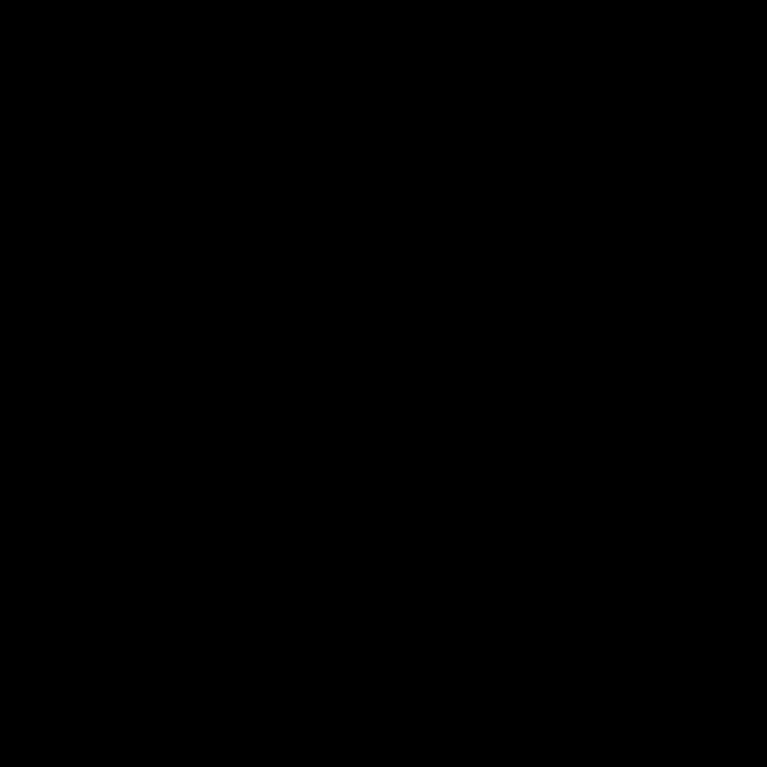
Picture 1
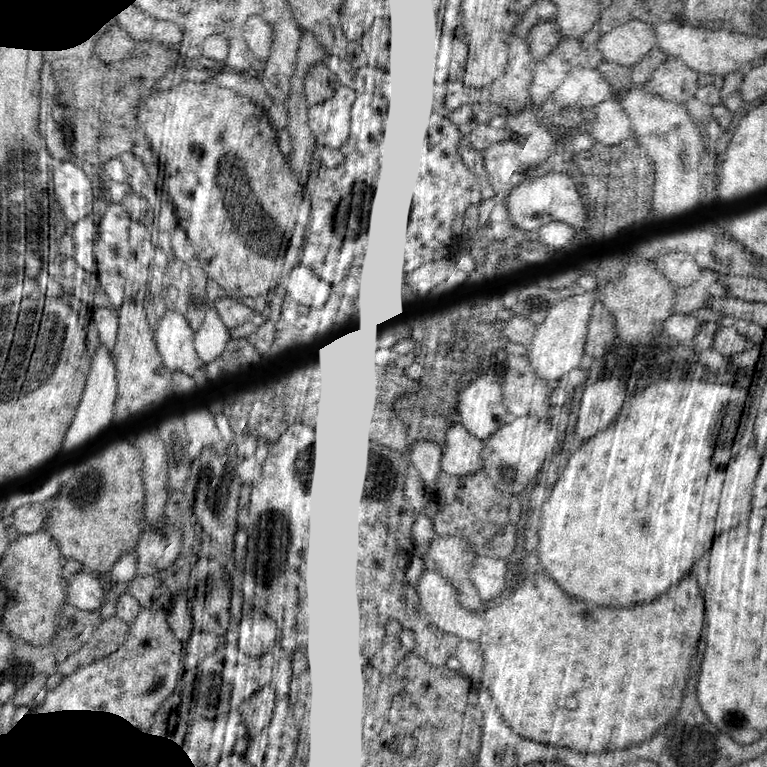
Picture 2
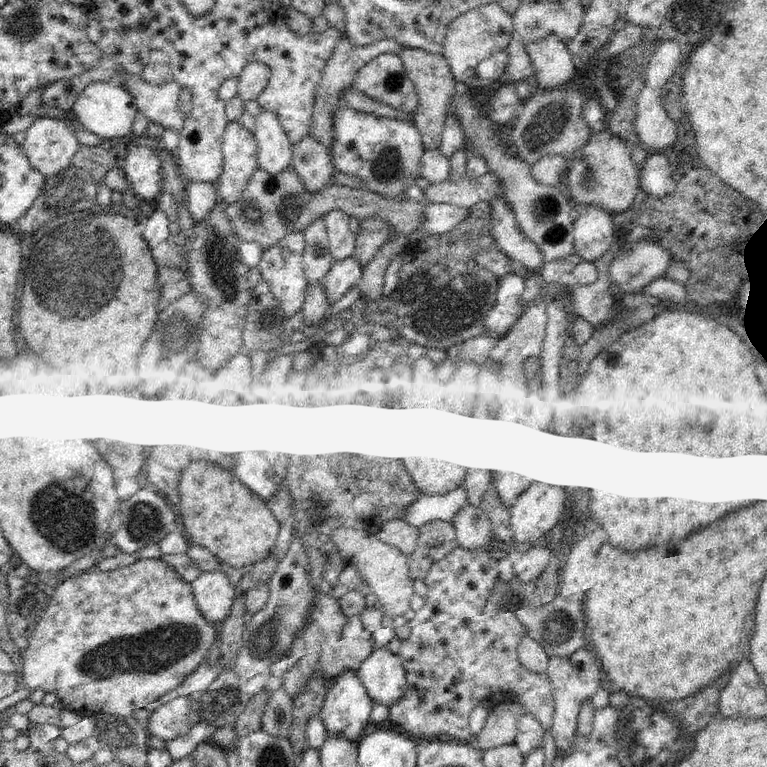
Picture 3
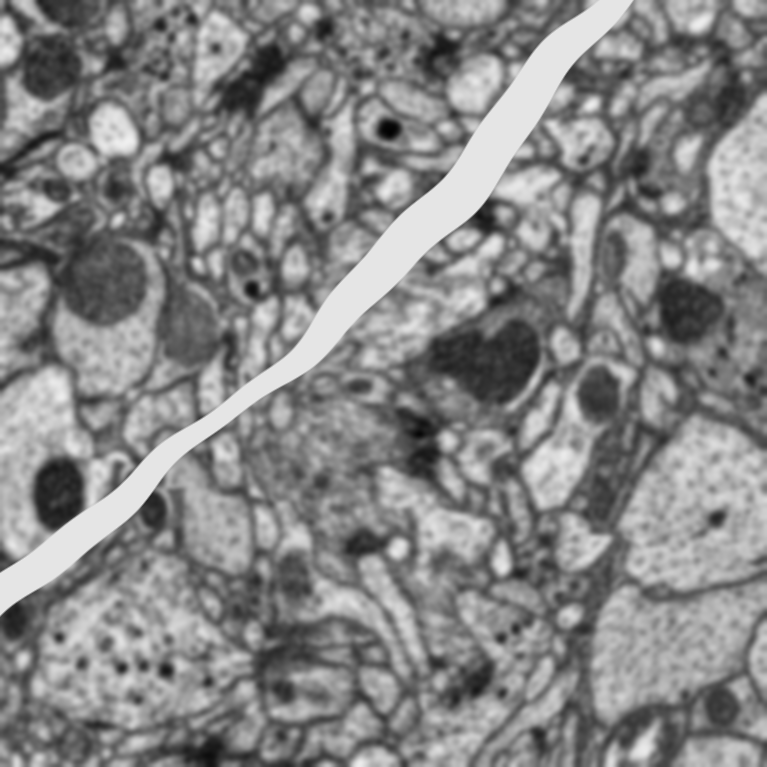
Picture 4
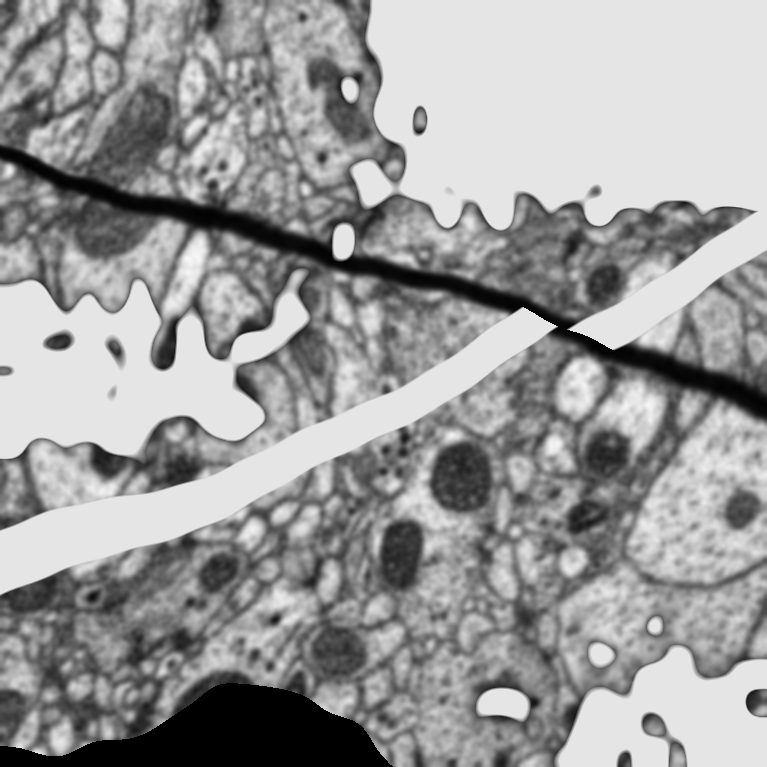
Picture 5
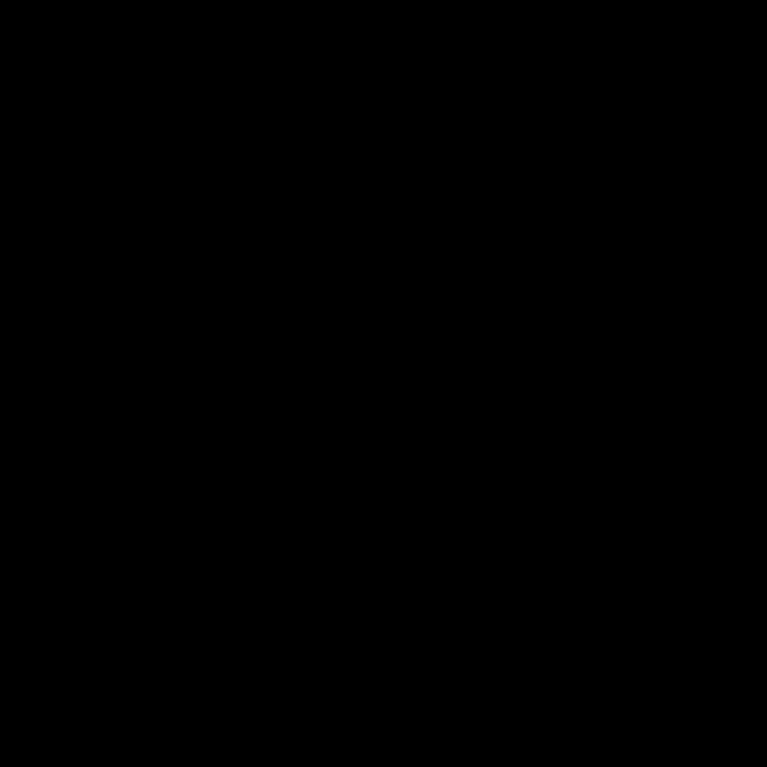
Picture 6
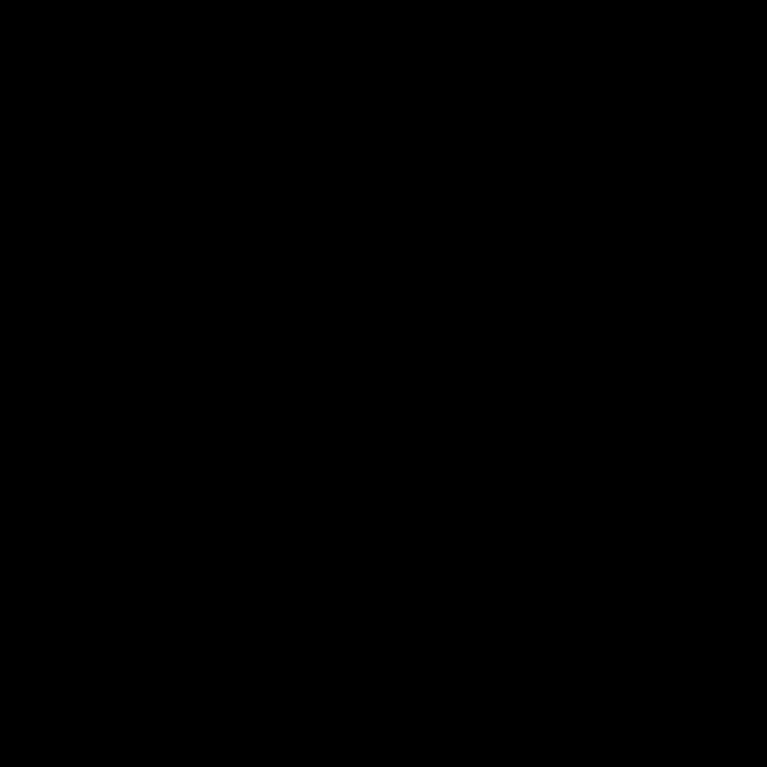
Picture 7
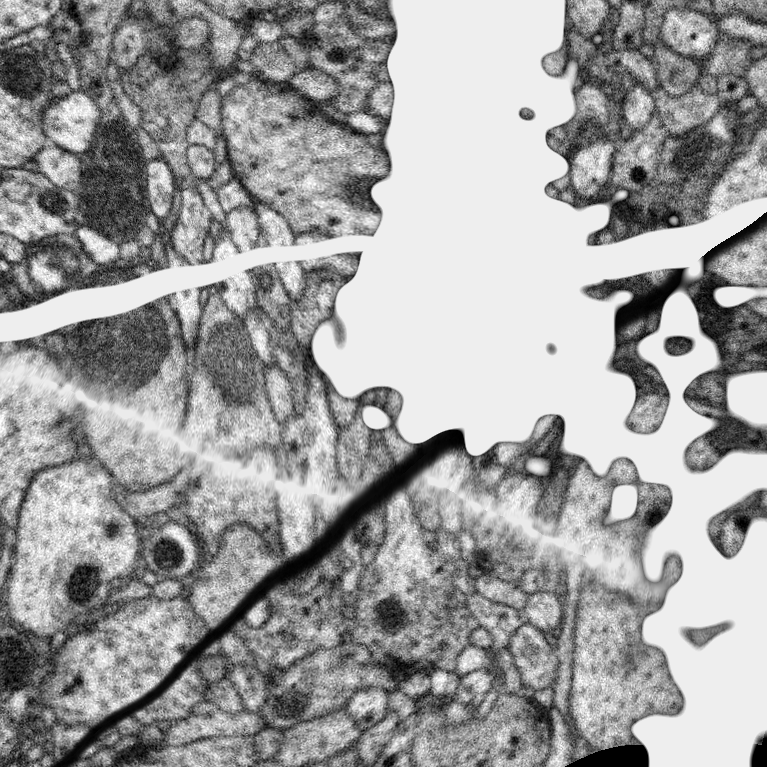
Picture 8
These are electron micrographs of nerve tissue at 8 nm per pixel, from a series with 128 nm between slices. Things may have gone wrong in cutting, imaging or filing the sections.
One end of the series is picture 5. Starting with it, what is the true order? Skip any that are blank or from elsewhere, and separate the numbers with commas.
5, 2, 8, 4, 3

